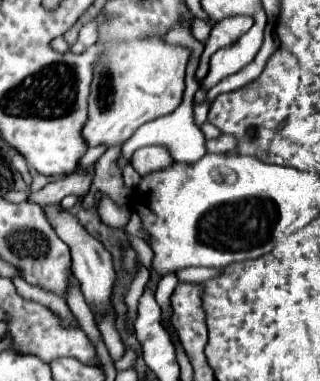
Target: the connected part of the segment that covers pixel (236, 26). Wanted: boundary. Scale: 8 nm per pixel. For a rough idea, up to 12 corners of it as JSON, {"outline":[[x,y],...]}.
{"outline":[[228,16],[212,28],[196,82],[206,78],[210,56],[248,32],[254,20]]}

